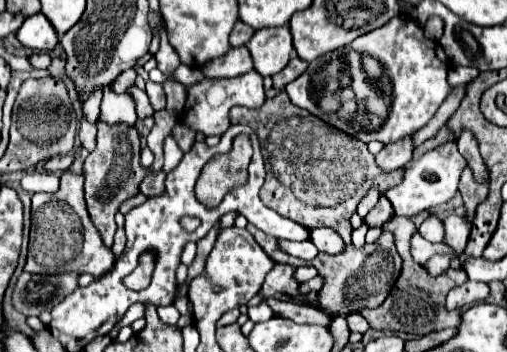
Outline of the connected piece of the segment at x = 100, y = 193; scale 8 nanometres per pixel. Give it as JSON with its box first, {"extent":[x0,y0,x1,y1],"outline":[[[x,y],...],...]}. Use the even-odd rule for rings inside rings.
{"extent":[83,123,163,247],"outline":[[[99,123],[97,133],[97,147],[89,153],[89,157],[83,163],[83,175],[85,175],[85,201],[87,211],[91,215],[93,225],[99,229],[103,243],[107,247],[113,245],[115,235],[115,213],[119,211],[119,205],[127,201],[129,197],[139,193],[139,183],[149,173],[159,173],[163,167],[163,157],[155,157],[151,167],[143,167],[139,161],[139,133],[135,127],[109,127]]]}

